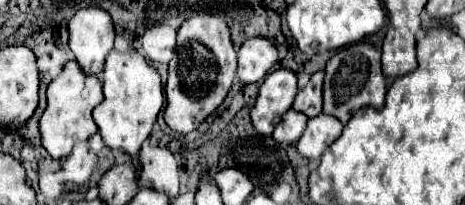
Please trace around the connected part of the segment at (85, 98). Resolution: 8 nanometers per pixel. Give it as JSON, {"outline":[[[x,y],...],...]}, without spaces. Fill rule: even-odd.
{"outline":[[[72,59],[64,65],[60,75],[54,81],[50,81],[46,89],[46,97],[48,97],[48,105],[38,123],[42,133],[42,145],[54,159],[60,159],[70,155],[76,141],[86,141],[90,135],[98,131],[92,119],[92,109],[102,101],[102,81],[94,75],[84,73],[78,61]]]}

